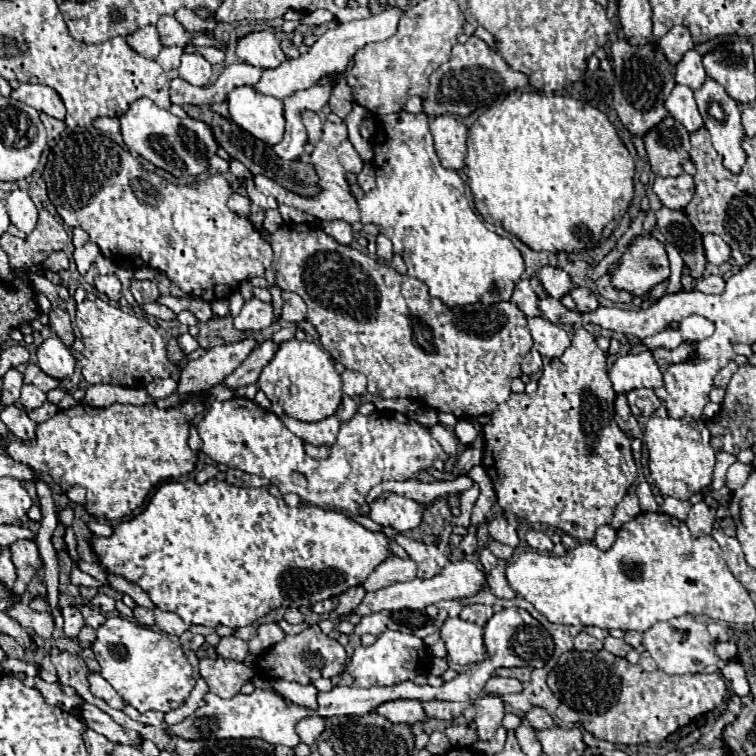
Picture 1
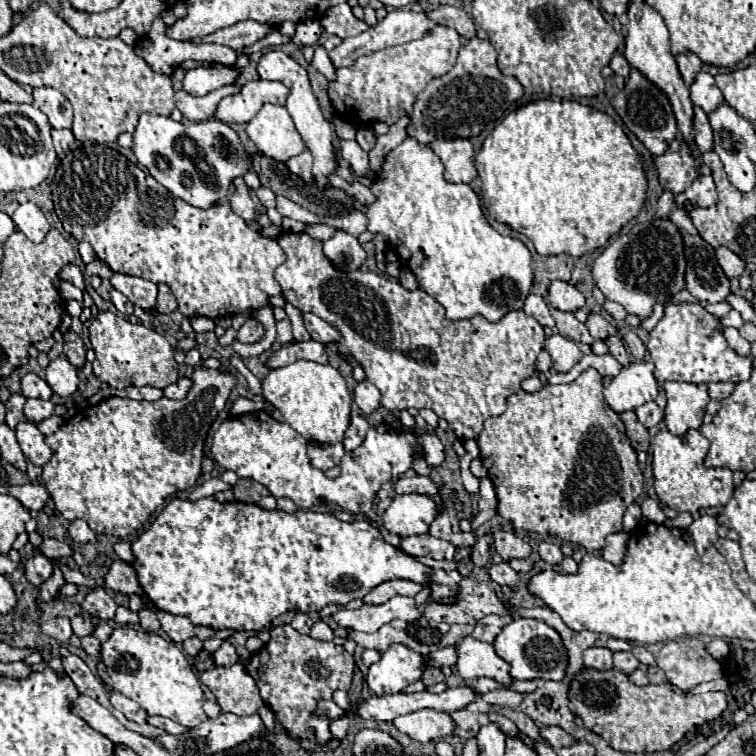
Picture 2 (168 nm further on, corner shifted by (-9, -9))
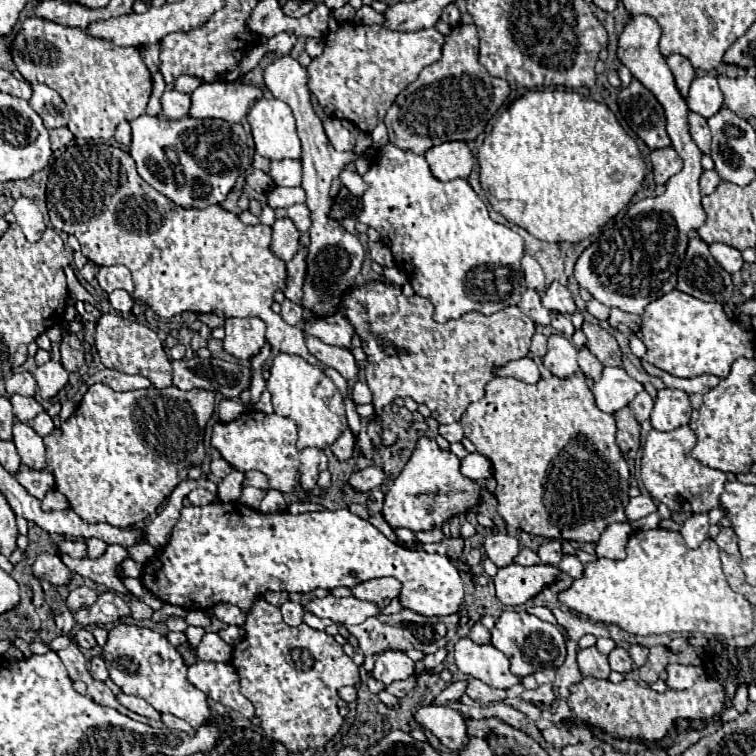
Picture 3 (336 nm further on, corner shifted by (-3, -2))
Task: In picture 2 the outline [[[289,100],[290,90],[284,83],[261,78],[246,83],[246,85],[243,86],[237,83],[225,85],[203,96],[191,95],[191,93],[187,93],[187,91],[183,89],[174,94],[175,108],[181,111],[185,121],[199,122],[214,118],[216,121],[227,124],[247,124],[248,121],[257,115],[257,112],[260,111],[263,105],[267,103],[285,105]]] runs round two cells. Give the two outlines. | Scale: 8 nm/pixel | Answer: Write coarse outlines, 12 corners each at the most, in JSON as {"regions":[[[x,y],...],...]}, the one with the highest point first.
{"regions":[[[260,78],[219,102],[214,119],[247,124],[263,105],[285,105],[284,83]],[[237,83],[196,96],[181,89],[175,108],[185,121],[211,120],[219,102],[238,95]]]}

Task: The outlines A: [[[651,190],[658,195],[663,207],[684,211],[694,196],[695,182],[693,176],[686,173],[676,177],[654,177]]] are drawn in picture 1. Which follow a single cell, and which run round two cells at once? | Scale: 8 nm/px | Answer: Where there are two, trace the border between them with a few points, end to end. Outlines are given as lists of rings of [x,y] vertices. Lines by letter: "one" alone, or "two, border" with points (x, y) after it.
A: one

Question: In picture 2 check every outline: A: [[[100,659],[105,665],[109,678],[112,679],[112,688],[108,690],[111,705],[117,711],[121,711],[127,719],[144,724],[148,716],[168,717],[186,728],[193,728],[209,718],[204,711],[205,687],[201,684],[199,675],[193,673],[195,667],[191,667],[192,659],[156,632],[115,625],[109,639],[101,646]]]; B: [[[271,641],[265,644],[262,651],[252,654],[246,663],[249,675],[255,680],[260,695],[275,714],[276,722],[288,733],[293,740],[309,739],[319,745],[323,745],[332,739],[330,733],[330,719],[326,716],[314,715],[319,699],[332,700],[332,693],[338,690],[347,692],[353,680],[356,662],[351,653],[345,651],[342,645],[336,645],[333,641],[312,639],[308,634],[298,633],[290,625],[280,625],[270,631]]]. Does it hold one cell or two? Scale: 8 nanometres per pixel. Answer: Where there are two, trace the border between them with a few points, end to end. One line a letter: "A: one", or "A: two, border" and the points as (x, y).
A: two, border (111, 689), (121, 692), (134, 700), (148, 715)
B: one

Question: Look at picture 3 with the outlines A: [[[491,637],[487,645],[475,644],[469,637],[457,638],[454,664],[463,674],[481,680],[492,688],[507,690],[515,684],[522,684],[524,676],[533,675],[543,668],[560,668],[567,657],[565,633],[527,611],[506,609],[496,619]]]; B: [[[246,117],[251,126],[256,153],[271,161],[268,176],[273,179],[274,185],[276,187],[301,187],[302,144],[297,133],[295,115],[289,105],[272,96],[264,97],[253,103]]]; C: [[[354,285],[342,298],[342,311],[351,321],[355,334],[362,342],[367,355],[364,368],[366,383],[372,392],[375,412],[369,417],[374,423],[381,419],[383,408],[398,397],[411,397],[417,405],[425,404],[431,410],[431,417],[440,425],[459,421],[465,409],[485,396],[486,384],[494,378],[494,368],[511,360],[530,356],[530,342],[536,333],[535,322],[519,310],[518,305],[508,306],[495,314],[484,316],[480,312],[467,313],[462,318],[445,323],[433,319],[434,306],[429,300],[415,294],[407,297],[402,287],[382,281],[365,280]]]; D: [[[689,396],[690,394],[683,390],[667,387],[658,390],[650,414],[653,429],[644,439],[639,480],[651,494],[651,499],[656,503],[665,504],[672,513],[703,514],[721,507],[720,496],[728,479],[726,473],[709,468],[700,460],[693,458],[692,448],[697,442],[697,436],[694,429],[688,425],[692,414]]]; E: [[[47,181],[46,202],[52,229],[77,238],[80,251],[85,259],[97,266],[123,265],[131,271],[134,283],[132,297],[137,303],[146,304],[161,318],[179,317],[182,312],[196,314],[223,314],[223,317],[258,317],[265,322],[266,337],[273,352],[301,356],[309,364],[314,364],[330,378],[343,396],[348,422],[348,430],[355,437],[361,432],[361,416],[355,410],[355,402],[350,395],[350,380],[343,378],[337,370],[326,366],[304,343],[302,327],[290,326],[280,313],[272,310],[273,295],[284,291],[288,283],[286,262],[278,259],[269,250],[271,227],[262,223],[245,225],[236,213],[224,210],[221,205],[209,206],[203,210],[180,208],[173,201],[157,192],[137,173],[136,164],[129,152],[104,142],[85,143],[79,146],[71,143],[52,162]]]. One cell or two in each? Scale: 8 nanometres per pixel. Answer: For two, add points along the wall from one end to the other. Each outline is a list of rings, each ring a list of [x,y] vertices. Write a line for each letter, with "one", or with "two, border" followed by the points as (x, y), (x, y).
A: two, border (490, 643), (506, 656), (509, 669), (520, 679)
B: two, border (299, 160), (285, 158), (271, 161)
C: one
D: two, border (687, 425), (679, 425), (666, 431), (653, 429)
E: one

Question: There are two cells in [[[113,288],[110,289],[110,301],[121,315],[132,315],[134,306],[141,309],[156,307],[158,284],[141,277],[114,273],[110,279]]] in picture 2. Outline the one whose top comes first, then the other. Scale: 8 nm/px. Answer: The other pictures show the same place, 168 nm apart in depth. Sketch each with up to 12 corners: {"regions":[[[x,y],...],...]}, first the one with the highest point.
{"regions":[[[114,273],[110,282],[133,306],[156,307],[158,284]],[[111,288],[110,301],[121,315],[129,316],[133,313],[133,303]]]}

